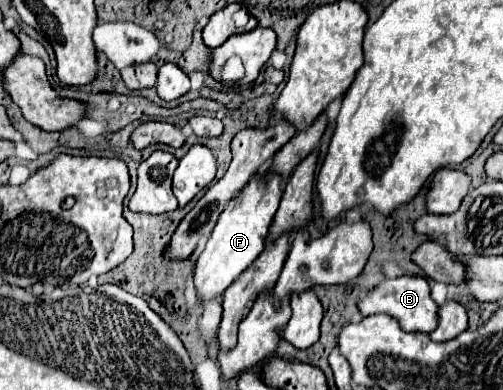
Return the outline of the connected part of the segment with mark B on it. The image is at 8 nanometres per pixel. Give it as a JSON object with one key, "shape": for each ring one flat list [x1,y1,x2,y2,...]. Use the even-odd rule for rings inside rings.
{"shape":[[402,275,396,279,384,279,374,291,370,291,360,303,360,313,374,315,374,313,386,313,394,317,404,331,422,331,430,333,438,327,438,305,430,297,428,281,420,275]]}

